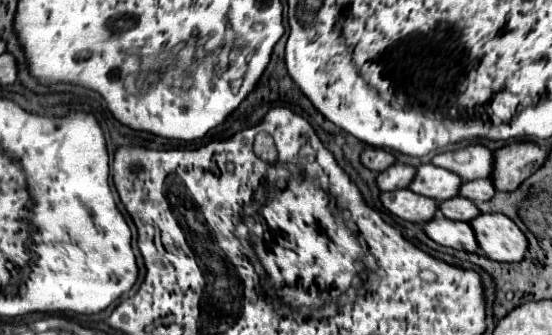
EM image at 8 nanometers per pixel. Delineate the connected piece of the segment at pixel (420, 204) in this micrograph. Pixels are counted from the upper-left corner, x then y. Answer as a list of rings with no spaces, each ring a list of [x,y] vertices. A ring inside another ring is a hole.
[[[410,188],[382,192],[380,200],[386,210],[390,210],[392,214],[396,214],[408,222],[416,222],[416,224],[432,220],[438,212],[438,202],[434,198],[416,194]]]

